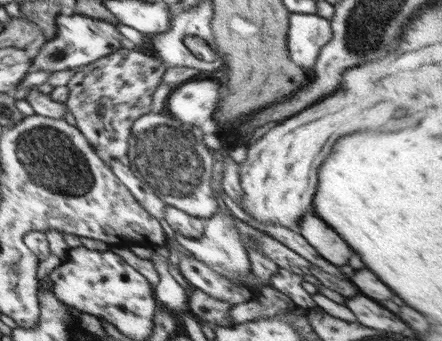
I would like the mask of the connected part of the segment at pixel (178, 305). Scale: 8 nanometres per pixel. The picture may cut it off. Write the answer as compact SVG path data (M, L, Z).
M155 250L150 260L160 273L160 280L156 288L153 289L154 294L156 294L156 300L165 304L175 313L189 312L189 305L187 304L188 295L183 288L179 287L172 278L172 275L168 272L168 259L160 256Z

